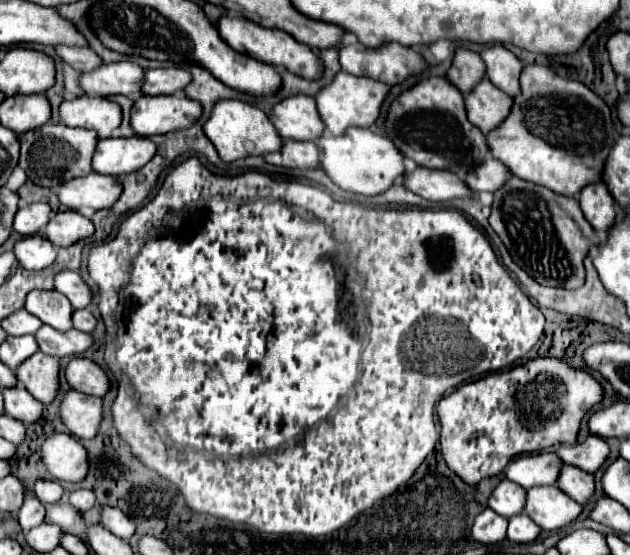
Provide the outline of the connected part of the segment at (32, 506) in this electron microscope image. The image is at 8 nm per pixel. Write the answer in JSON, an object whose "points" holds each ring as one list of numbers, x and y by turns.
{"points":[[24,498,24,504,18,512,18,522,22,526,22,530,30,530,32,526,38,526,44,522,44,506,38,498]]}

